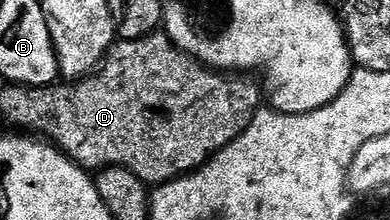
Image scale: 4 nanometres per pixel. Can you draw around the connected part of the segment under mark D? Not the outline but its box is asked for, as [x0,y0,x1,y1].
[23,35,261,187]

